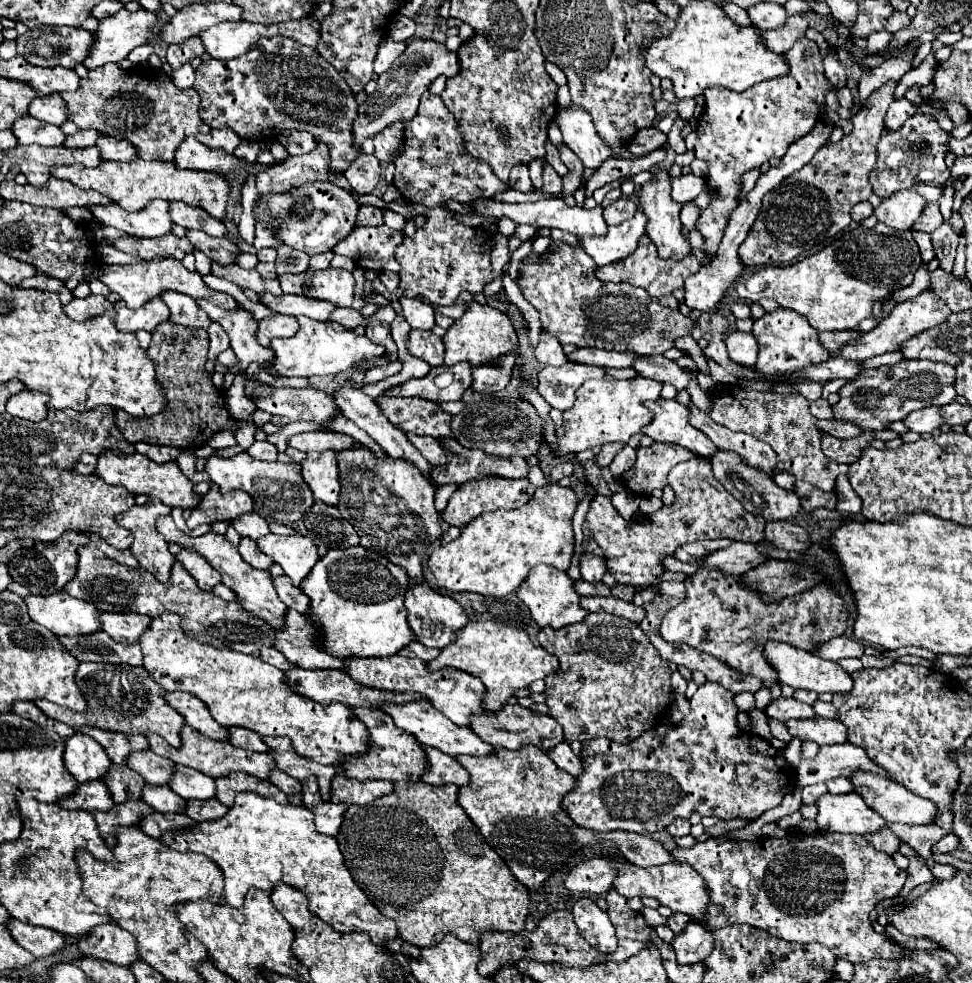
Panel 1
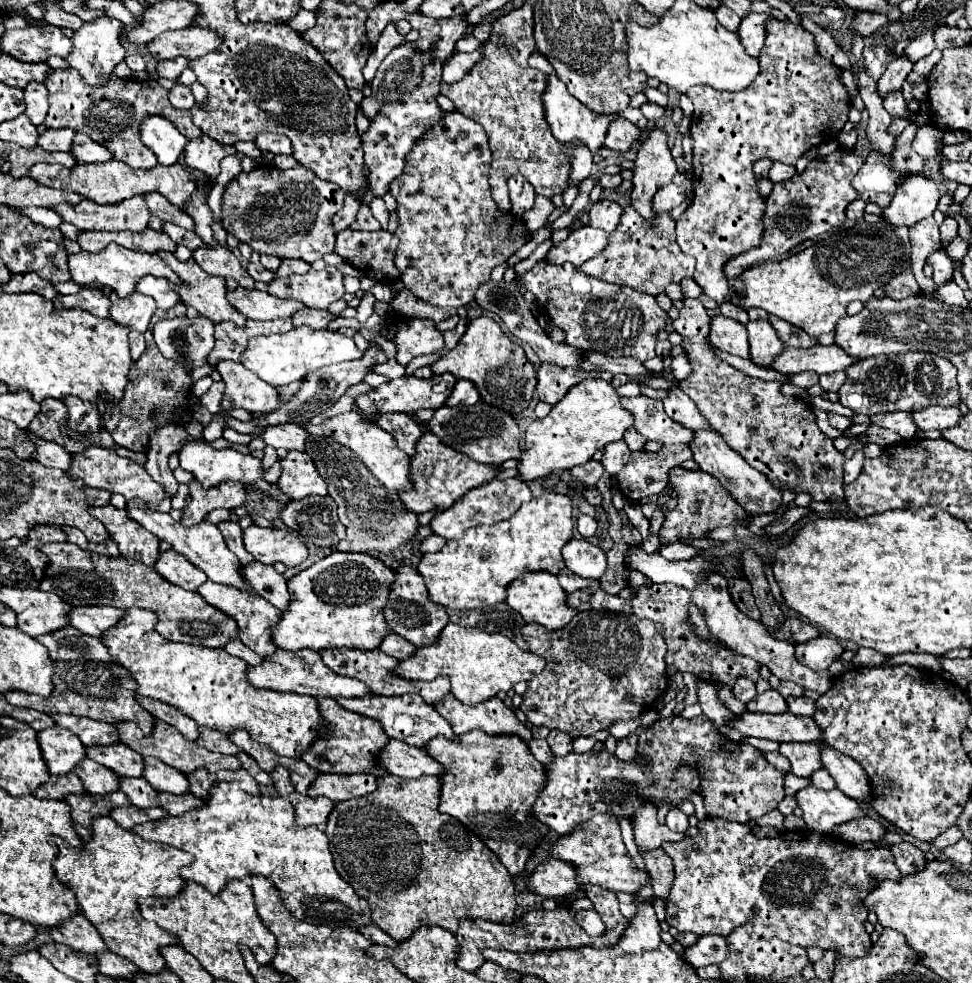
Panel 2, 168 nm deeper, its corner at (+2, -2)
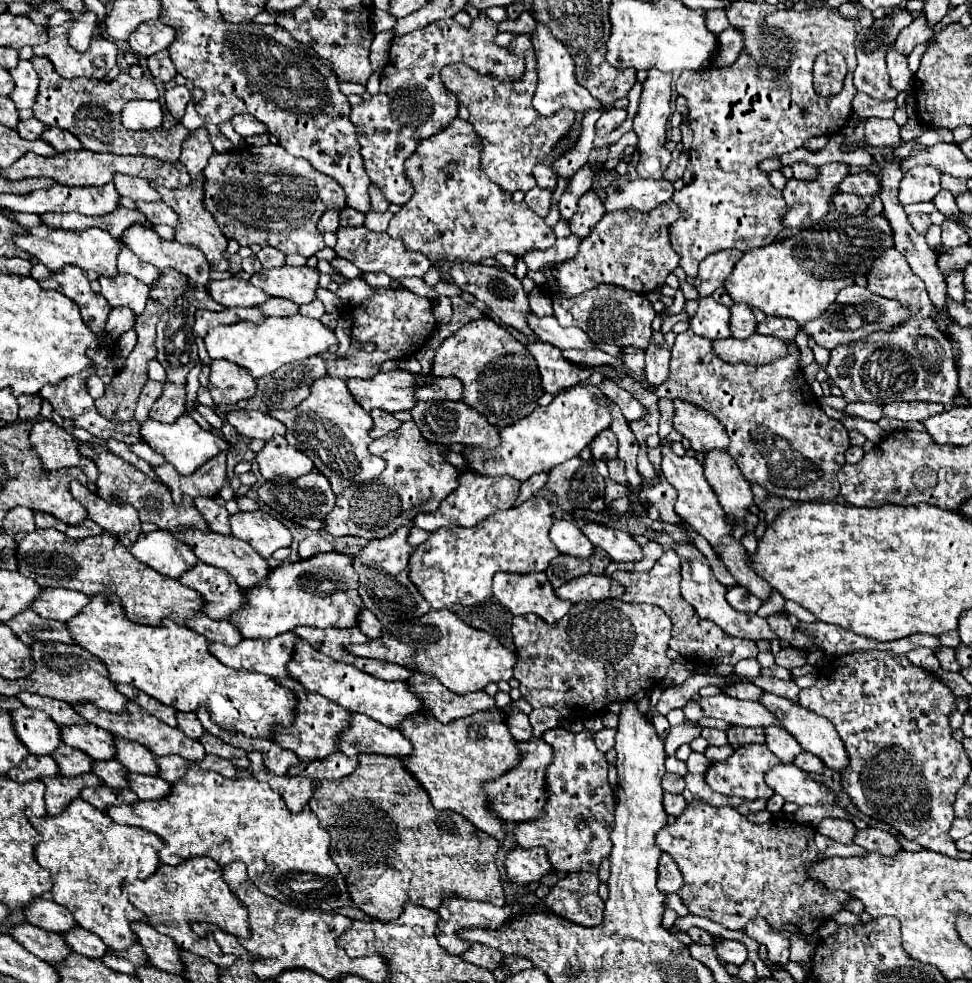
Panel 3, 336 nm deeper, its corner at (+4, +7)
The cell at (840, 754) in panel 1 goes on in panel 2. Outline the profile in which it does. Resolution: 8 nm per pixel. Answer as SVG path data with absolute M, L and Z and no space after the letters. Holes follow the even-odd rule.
M782 743L780 753L790 761L792 773L798 777L810 777L812 771L822 769L818 743Z

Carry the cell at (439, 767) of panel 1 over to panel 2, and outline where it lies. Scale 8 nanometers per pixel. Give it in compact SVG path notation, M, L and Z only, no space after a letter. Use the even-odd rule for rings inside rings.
M390 739L376 759L380 769L390 771L398 777L418 779L420 775L442 775L442 765L430 759L430 755L426 755L424 749L410 747L408 743L402 743L398 739Z

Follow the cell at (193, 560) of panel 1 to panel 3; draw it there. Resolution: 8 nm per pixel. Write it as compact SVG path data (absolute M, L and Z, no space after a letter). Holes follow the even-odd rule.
M164 530L140 534L136 546L132 546L130 552L136 560L170 578L180 578L198 562L196 554L188 544L176 540Z

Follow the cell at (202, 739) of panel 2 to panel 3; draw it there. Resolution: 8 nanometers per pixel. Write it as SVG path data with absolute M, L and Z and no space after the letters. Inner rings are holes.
M178 712L176 718L178 718L178 728L180 728L188 738L200 740L200 738L206 734L206 730L204 730L204 726L200 724L200 720L196 718L196 714L190 714L190 712Z

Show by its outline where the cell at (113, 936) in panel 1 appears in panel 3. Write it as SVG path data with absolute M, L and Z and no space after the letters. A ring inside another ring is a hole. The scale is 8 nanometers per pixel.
M44 896L36 898L32 904L28 904L24 914L26 914L26 920L30 920L30 924L44 928L48 932L64 934L70 928L76 928L76 920L72 918L72 912L64 910L60 904L56 904L54 900L48 900Z

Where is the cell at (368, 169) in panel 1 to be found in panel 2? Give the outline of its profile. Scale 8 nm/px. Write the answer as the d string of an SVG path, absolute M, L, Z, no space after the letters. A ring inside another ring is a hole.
M346 195L346 201L344 201L344 207L334 215L332 219L332 225L334 225L334 231L340 233L342 229L350 227L350 223L356 219L356 211L360 207L360 201L356 201L354 195Z

